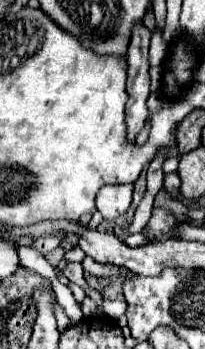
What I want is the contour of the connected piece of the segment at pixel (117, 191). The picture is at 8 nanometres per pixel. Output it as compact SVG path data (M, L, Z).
M132 184L104 186L96 196L96 210L106 218L114 220L122 216L132 202Z

